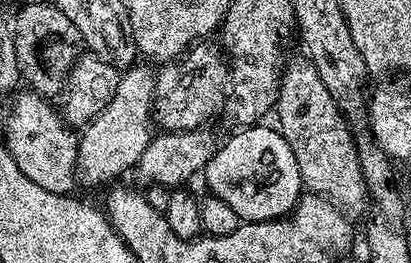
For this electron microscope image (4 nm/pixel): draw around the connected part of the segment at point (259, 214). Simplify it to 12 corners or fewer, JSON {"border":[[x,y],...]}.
{"border":[[247,125],[202,170],[240,220],[282,219],[305,188],[274,126]]}

